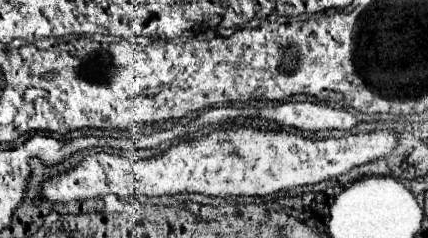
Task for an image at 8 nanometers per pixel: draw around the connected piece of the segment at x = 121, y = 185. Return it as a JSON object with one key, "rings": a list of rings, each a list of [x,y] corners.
{"rings":[[[213,130],[193,142],[171,146],[165,154],[131,162],[115,154],[91,154],[79,166],[63,176],[43,182],[43,194],[49,202],[71,202],[81,198],[103,198],[115,194],[127,196],[175,196],[195,192],[205,196],[269,196],[279,190],[317,184],[349,172],[355,166],[387,156],[397,146],[397,134],[375,130],[371,134],[347,134],[341,138],[301,138],[279,130]]]}

